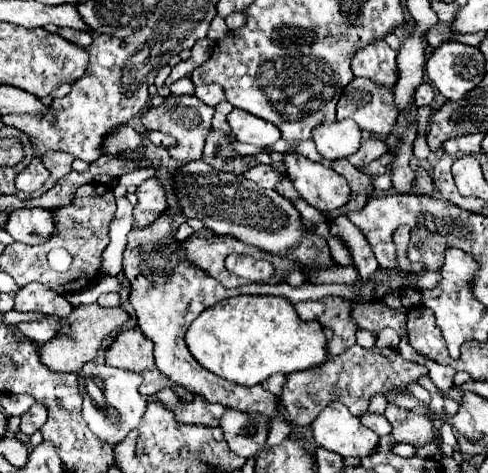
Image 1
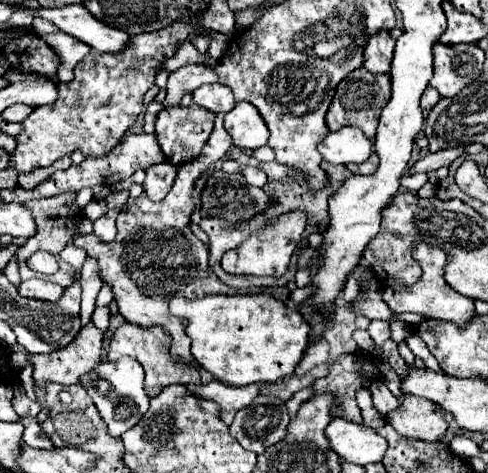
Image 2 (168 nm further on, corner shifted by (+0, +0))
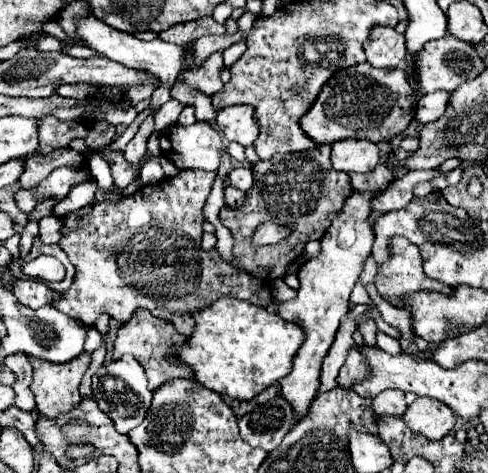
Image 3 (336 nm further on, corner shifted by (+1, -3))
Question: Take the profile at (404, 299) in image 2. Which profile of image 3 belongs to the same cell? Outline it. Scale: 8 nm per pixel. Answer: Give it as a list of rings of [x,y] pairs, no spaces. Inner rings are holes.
[[[395,236],[391,240],[391,260],[387,266],[379,268],[375,276],[377,292],[393,306],[403,308],[403,298],[413,292],[441,292],[453,294],[449,286],[431,280],[423,272],[423,258],[415,244],[409,244],[407,238]]]

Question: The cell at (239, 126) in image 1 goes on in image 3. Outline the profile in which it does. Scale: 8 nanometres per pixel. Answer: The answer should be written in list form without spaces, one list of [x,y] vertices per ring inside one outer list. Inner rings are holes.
[[[229,106],[219,110],[215,124],[227,140],[235,140],[243,146],[253,146],[259,134],[259,126],[255,124],[253,114],[255,110],[251,106]]]

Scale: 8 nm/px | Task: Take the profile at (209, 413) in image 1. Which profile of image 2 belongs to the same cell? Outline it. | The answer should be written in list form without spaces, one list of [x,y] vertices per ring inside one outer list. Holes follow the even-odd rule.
[[[210,381],[206,385],[186,385],[190,393],[196,397],[204,397],[210,401],[216,401],[220,405],[220,419],[226,421],[226,425],[232,425],[236,411],[248,407],[254,397],[260,393],[258,385],[248,385],[248,387],[228,387],[226,383],[220,381]]]

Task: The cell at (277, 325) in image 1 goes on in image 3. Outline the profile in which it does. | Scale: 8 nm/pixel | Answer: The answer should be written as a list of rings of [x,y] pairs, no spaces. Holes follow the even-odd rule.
[[[223,296],[211,306],[195,310],[193,318],[195,330],[191,338],[177,348],[179,360],[193,368],[195,380],[201,386],[235,400],[251,400],[287,376],[295,352],[305,340],[299,324],[287,322],[277,312],[233,296]]]

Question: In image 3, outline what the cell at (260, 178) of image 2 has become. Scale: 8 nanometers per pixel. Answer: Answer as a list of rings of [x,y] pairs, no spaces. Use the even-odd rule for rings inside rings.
[[[233,168],[229,172],[229,184],[247,192],[251,186],[253,186],[253,174],[251,174],[251,168]]]

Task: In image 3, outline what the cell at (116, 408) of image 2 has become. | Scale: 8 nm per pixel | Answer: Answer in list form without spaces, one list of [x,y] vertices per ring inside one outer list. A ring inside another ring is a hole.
[[[123,356],[119,360],[105,362],[93,374],[91,390],[93,390],[93,398],[99,404],[99,408],[113,420],[117,432],[121,432],[121,434],[127,434],[145,418],[145,414],[151,406],[151,398],[153,398],[151,390],[147,388],[147,376],[145,376],[141,364],[133,356]]]

